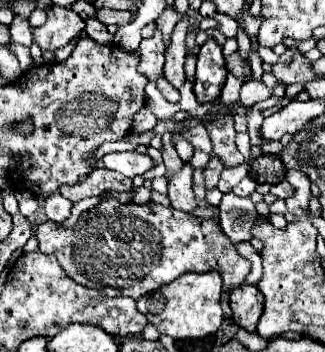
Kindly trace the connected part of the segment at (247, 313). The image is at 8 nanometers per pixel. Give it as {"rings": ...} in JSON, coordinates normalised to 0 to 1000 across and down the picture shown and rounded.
{"rings":[[[782,810],[732,815],[708,838],[708,878],[720,889],[720,912],[757,940],[788,940],[806,872],[812,872],[812,844]]]}

